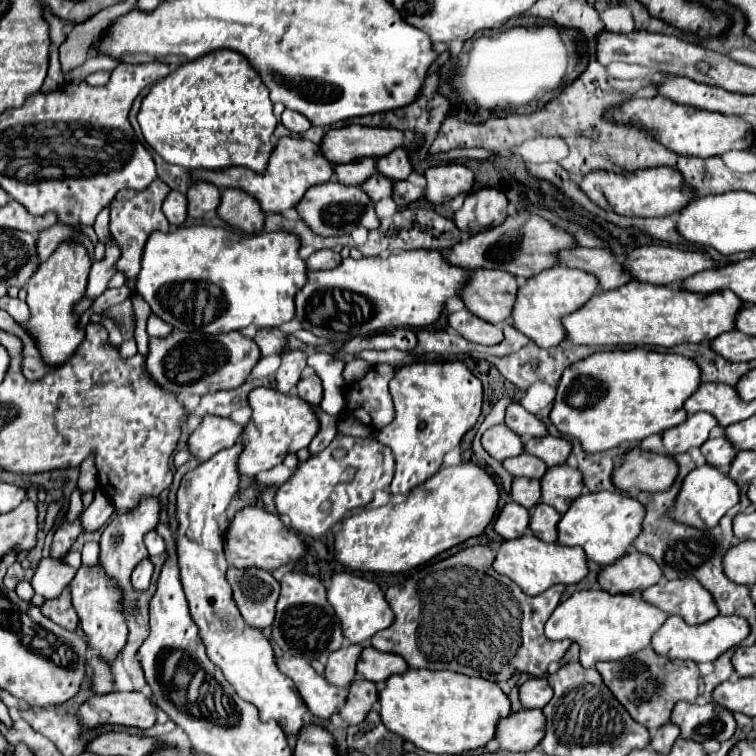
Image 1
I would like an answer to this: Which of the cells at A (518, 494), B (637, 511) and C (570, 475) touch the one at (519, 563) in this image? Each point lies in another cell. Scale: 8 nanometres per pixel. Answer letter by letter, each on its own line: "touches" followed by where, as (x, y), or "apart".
A: apart
B: touches (575, 546)
C: apart

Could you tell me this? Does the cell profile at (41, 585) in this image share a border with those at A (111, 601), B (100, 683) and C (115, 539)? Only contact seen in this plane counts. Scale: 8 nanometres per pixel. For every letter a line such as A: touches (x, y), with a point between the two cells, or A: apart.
A: touches (72, 578)
B: apart
C: apart

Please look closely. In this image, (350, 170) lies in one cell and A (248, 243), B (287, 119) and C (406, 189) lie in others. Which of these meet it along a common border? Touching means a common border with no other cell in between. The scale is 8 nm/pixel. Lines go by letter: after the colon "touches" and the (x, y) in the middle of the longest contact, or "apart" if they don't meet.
A: apart
B: apart
C: apart

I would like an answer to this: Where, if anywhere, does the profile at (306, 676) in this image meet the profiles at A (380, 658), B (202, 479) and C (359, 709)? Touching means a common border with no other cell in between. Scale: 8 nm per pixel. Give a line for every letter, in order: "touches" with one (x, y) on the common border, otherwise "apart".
A: apart
B: touches (294, 685)
C: touches (345, 701)

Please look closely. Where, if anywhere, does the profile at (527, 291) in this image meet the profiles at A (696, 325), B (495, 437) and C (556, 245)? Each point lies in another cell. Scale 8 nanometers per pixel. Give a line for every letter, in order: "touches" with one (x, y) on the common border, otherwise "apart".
A: touches (573, 312)
B: apart
C: touches (538, 273)

